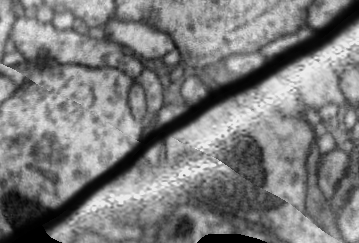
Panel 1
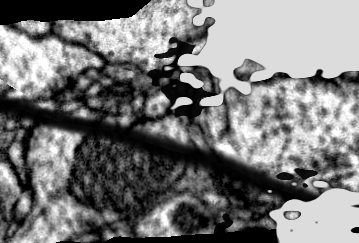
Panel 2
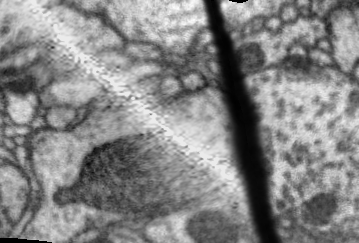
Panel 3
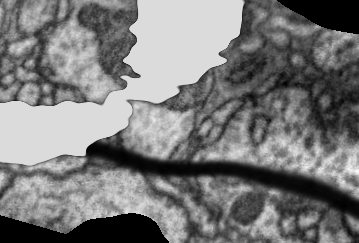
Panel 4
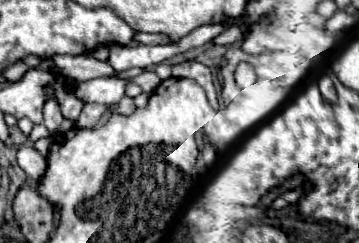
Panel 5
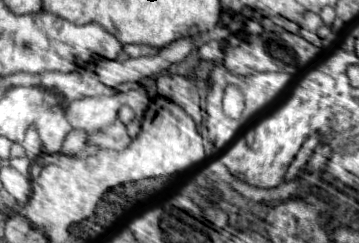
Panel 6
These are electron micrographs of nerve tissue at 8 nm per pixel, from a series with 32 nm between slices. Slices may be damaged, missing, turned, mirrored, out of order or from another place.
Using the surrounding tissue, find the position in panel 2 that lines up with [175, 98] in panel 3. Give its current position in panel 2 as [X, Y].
[137, 121]

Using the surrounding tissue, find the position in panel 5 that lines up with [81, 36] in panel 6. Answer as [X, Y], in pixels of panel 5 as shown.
[93, 20]

